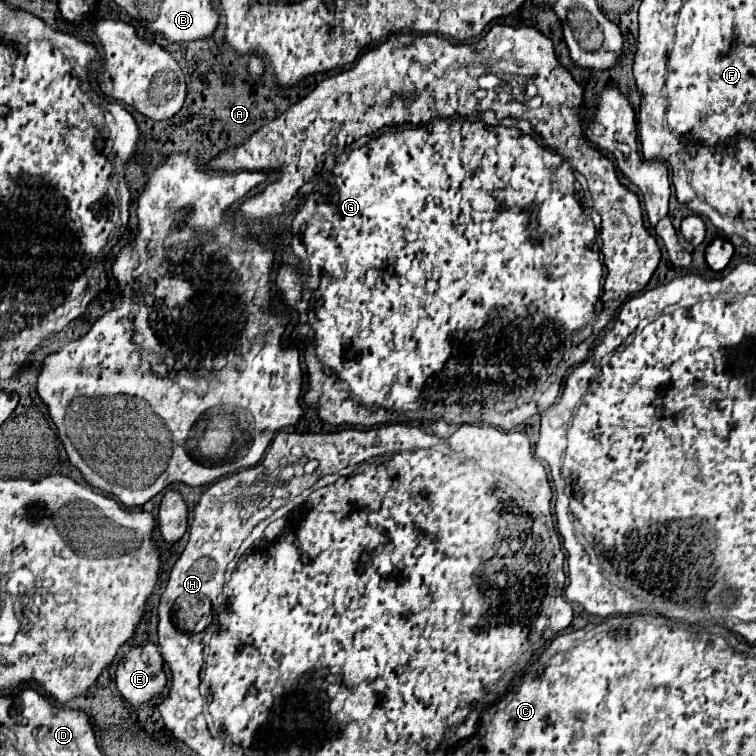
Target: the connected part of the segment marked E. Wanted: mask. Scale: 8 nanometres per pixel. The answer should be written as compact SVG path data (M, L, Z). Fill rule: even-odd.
M153 643L129 651L117 669L117 689L133 709L141 709L157 699L167 685L163 659Z

